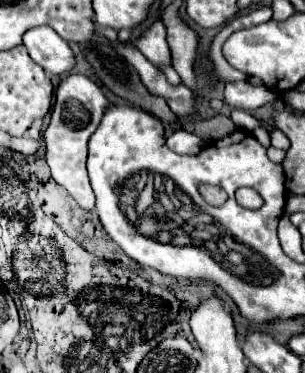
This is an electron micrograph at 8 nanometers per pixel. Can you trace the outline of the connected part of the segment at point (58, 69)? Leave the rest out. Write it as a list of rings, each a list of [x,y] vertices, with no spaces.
[[[48,26],[28,30],[24,34],[24,46],[28,48],[32,60],[40,64],[50,76],[66,78],[76,66],[76,58],[68,42],[56,36],[56,32],[52,32]]]

